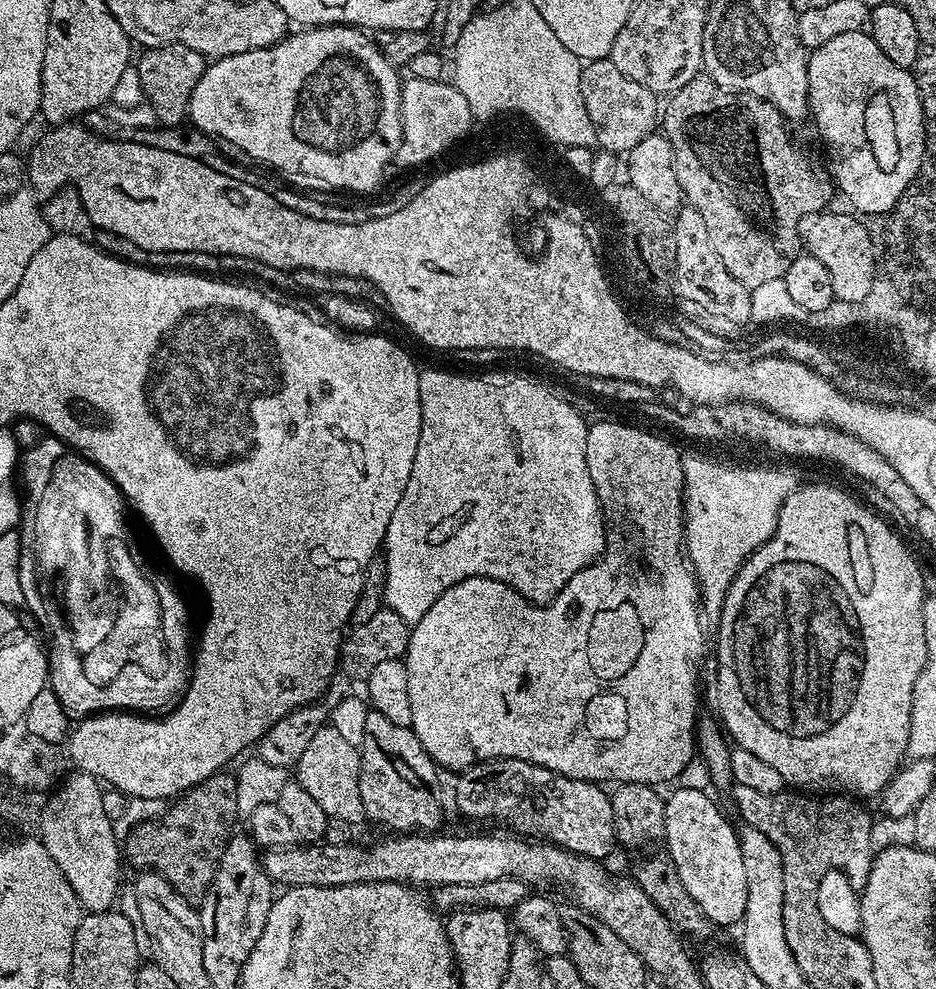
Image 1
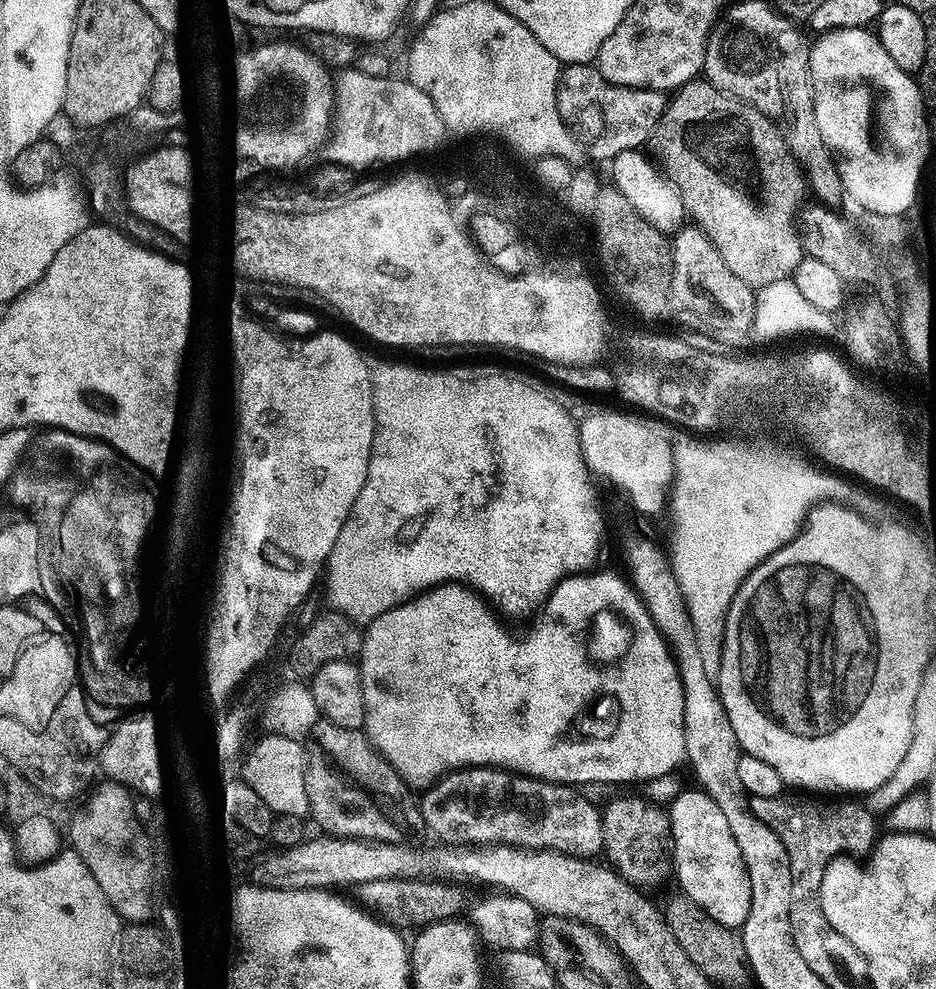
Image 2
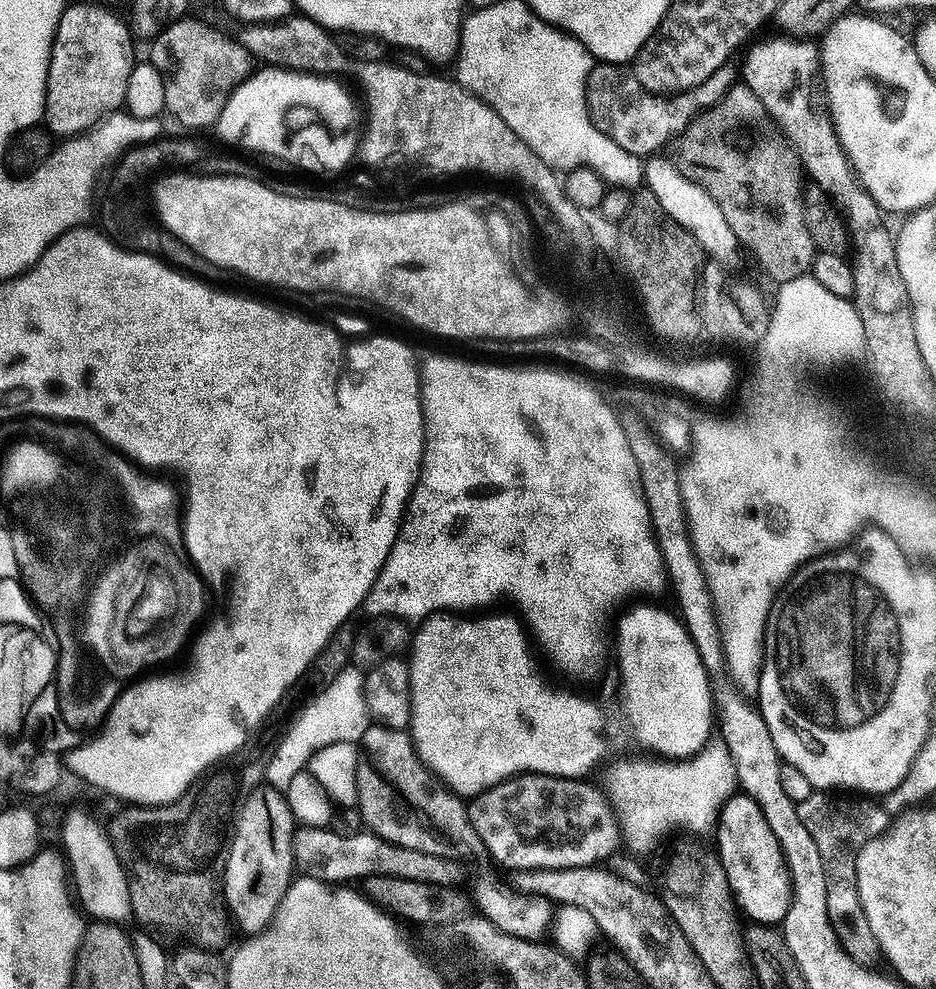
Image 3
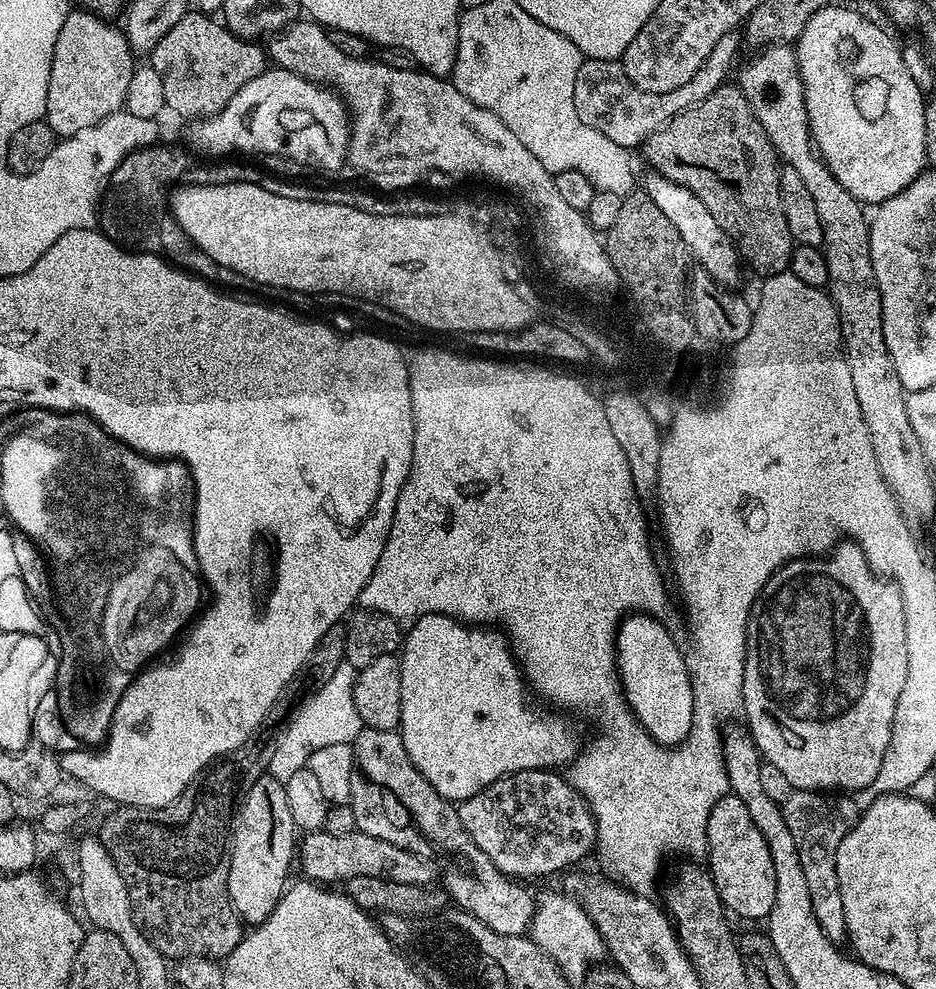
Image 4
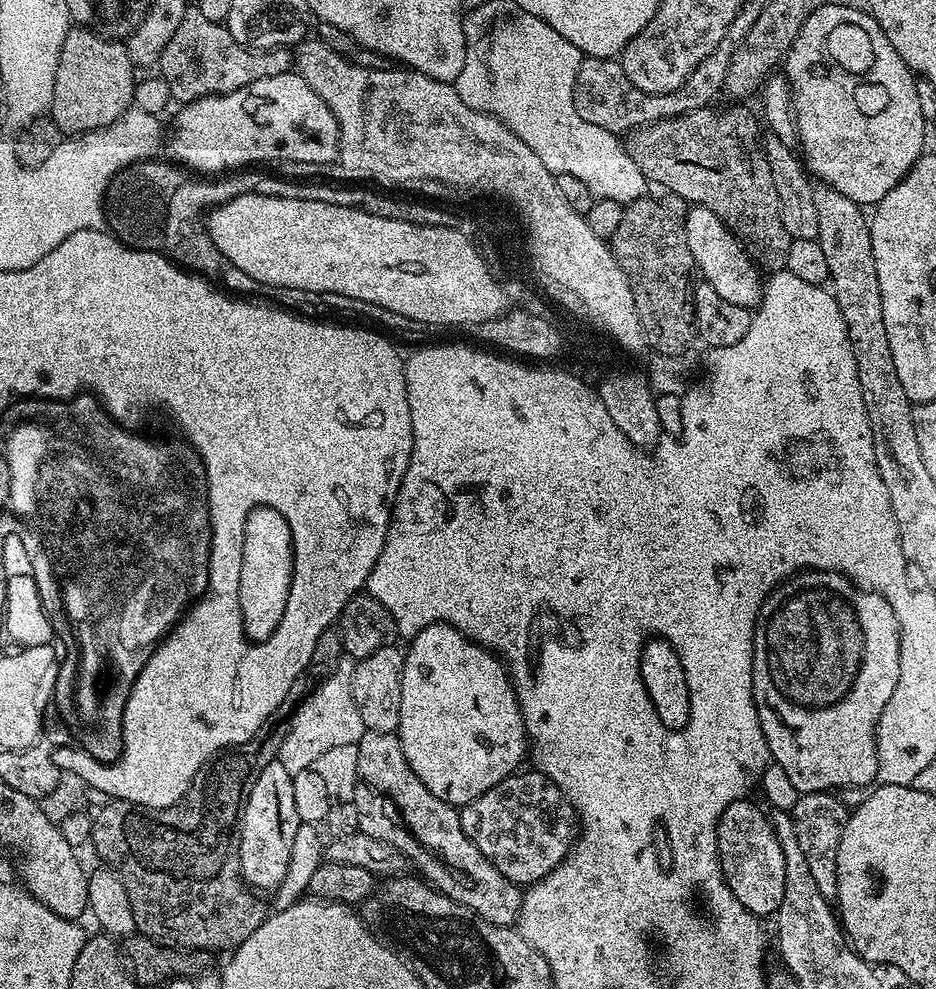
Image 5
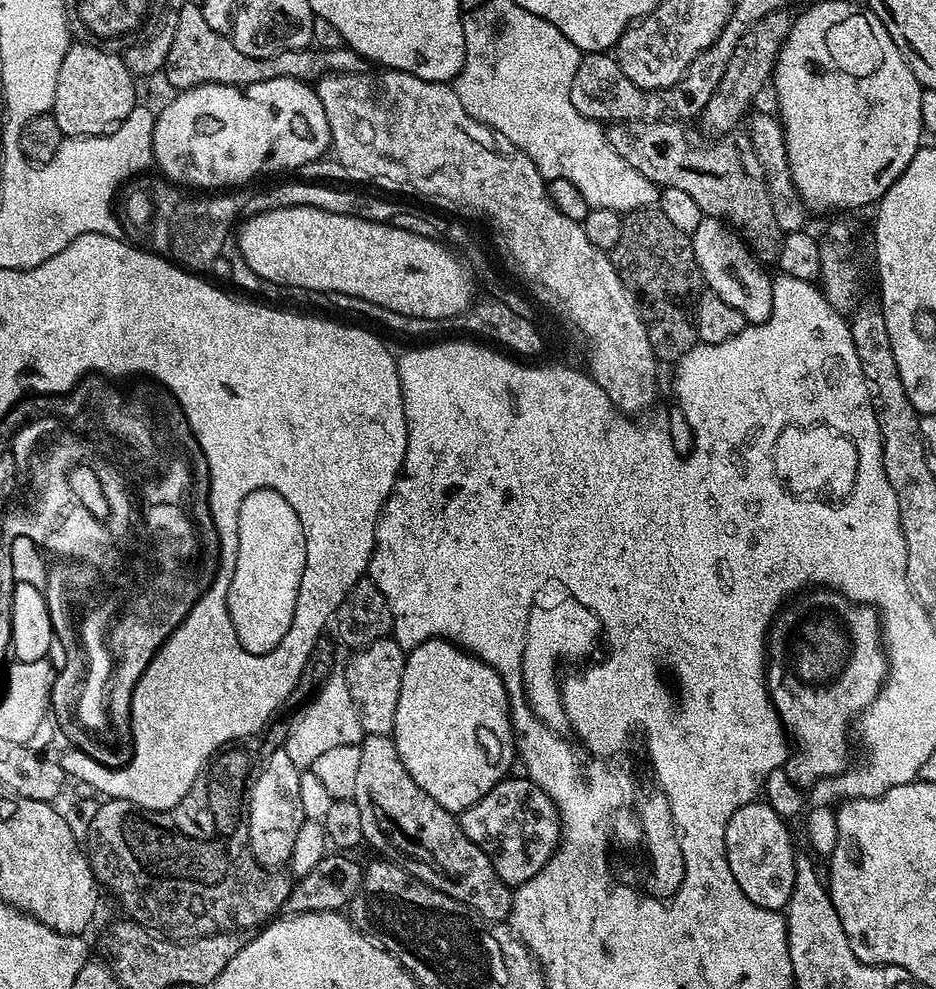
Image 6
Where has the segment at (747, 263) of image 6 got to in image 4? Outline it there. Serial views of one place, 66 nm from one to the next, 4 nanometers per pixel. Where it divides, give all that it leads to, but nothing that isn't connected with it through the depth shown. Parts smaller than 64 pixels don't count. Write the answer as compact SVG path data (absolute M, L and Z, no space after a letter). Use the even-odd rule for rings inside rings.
M650 172L647 175L644 191L654 204L662 210L662 214L675 224L675 228L682 234L683 242L693 254L695 261L697 258L703 268L720 285L736 285L740 280L740 264L742 265L739 249L732 237L706 208L705 203L690 189L665 178L660 173Z

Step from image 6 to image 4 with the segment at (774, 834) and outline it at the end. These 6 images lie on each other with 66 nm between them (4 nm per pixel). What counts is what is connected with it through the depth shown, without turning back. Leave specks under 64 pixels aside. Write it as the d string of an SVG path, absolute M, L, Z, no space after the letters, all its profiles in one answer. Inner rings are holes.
M727 794L707 809L708 850L706 864L729 913L737 912L748 920L763 921L776 905L776 864L764 835L750 816L742 798Z

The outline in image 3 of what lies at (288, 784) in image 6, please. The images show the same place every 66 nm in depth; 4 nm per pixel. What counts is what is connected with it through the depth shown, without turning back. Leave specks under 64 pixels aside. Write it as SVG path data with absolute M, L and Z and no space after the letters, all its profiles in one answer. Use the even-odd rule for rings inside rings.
M276 790L254 794L241 801L230 832L224 867L221 869L223 903L233 921L253 936L267 927L291 884L296 868L292 840L296 821L285 797Z

